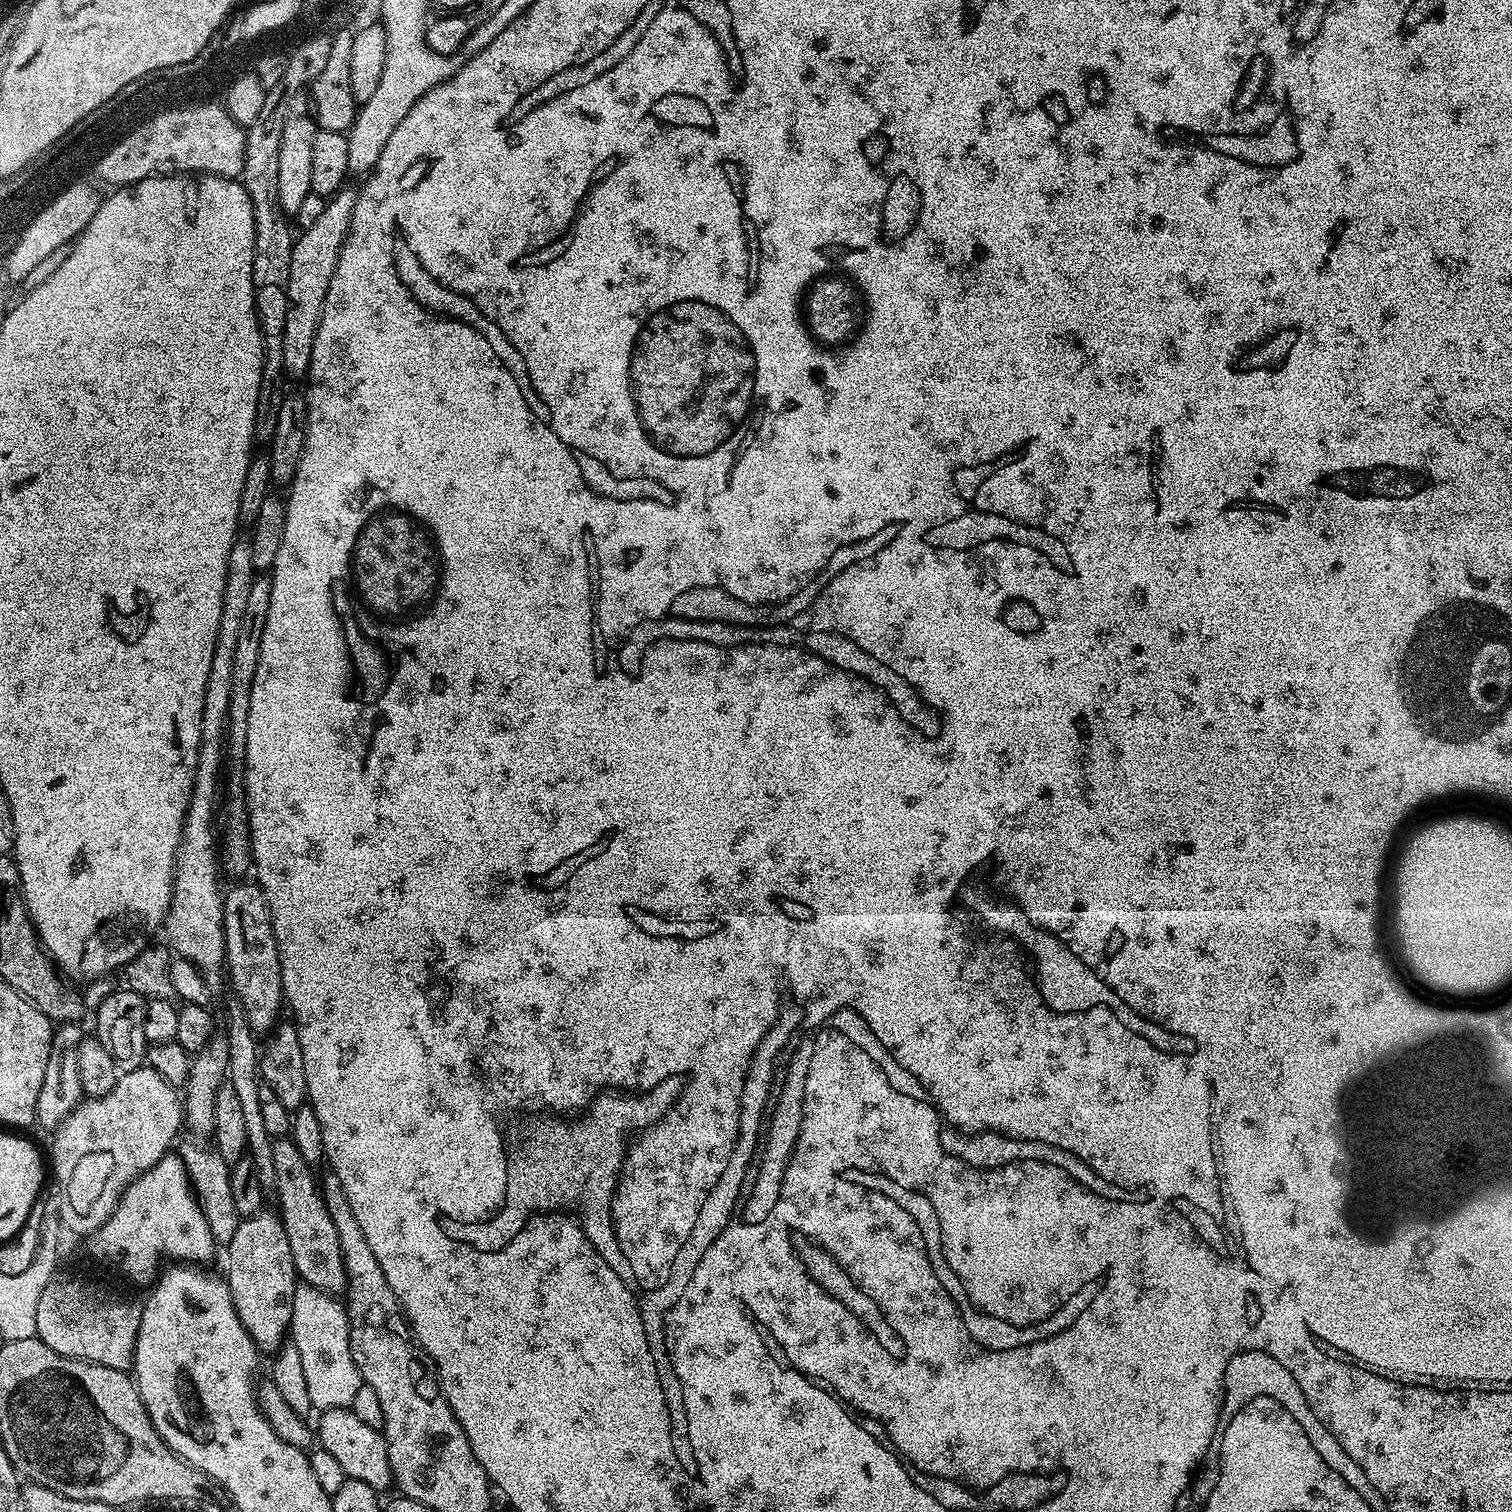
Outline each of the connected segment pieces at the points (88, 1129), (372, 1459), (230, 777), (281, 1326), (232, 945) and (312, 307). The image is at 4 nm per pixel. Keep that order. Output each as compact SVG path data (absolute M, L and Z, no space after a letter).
M141 1066L134 1071L123 1073L116 1081L110 1094L102 1098L90 1098L83 1101L53 1133L52 1146L50 1148L50 1172L54 1174L50 1194L45 1193L37 1203L33 1211L33 1219L57 1221L70 1216L76 1220L74 1212L78 1210L76 1202L80 1202L80 1186L82 1188L82 1214L92 1216L92 1226L99 1226L106 1223L106 1217L110 1208L117 1208L114 1200L120 1200L116 1193L124 1192L151 1166L156 1165L162 1157L169 1153L169 1148L177 1136L180 1128L183 1127L183 1103L177 1089L165 1082L157 1071L151 1066Z
M328 1408L319 1413L320 1425L315 1425L314 1436L319 1447L342 1465L349 1480L366 1482L366 1486L383 1490L392 1488L394 1481L390 1470L390 1454L381 1429L365 1426L351 1408Z
M257 575L254 587L250 590L246 610L240 627L236 653L234 654L234 683L230 685L230 710L226 721L226 756L229 761L236 760L236 765L232 769L229 767L226 772L226 784L228 780L228 801L223 801L222 816L224 812L224 828L222 824L222 843L218 848L218 864L224 868L234 878L240 878L244 871L253 867L252 863L252 839L248 836L248 806L246 803L246 793L244 791L244 755L246 754L246 726L250 718L250 690L254 686L254 670L258 670L258 654L262 651L262 630L266 630L266 618L270 614L270 590L272 589L271 579L267 575Z
M261 1210L254 1216L245 1216L234 1233L233 1240L226 1246L228 1252L228 1272L226 1279L230 1298L234 1302L234 1310L246 1326L250 1338L264 1354L275 1354L284 1347L290 1336L292 1327L292 1311L294 1310L294 1290L298 1283L294 1254L290 1254L290 1242L286 1238L286 1226L280 1221L275 1211Z
M238 882L234 888L230 889L225 893L224 896L224 953L225 953L225 967L226 976L232 979L232 988L236 991L234 996L235 1003L240 1005L240 1008L244 1011L244 1017L246 1022L252 1027L253 1032L257 1034L268 1034L271 1033L272 1029L276 1027L278 1021L281 1019L280 1008L282 1012L282 1005L285 1003L284 991L282 990L282 970L280 969L281 960L280 952L277 950L277 940L274 938L272 918L269 914L268 904L265 902L264 892L261 891L258 884L249 882L249 884L240 884L244 882Z
M341 187L340 191L327 201L325 210L318 217L318 222L314 223L314 226L303 229L293 243L288 284L289 308L286 310L282 357L285 373L289 377L304 378L308 374L310 358L314 350L314 338L318 334L318 326L326 302L326 290L330 290L330 278L334 278L334 266L340 257L344 239L348 236L352 211L356 205L357 189L348 187Z

